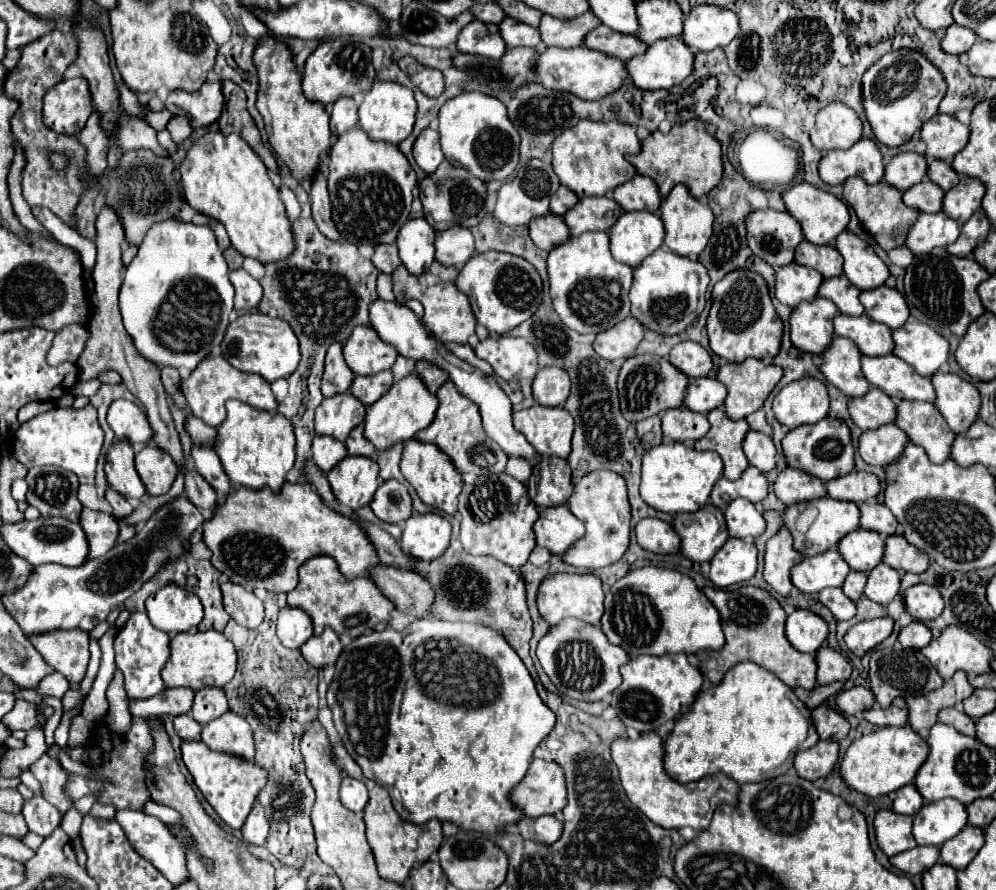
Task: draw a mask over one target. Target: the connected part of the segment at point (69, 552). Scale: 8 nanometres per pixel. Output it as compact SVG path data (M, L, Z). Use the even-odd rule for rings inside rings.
M38 518L38 520L22 520L18 524L2 526L4 542L16 552L20 558L30 562L32 566L40 566L44 562L62 562L64 566L78 566L88 560L90 548L86 534L78 522L68 522L66 518Z

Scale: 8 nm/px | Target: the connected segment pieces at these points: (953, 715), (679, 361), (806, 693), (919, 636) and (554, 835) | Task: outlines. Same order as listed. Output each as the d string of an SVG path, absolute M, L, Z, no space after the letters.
M944 708L944 710L938 714L938 722L954 726L954 728L960 730L962 734L974 736L974 732L976 732L976 728L974 728L974 726L976 726L976 720L970 718L966 712L958 710L958 708Z
M686 340L686 342L678 342L672 350L668 360L684 374L688 374L690 378L698 378L698 376L708 376L708 372L712 370L712 356L696 342Z
M834 682L834 684L826 684L826 686L816 686L816 688L812 688L812 690L796 688L796 694L798 694L798 698L812 710L812 708L824 704L830 696L840 694L842 688L844 688L842 682Z
M912 620L908 626L904 626L898 636L898 642L906 648L924 648L930 644L930 640L932 640L930 628L918 620Z
M556 816L522 818L518 822L518 828L520 828L520 834L526 840L534 840L534 842L542 842L542 844L556 842L562 836L562 832L564 832L564 824Z

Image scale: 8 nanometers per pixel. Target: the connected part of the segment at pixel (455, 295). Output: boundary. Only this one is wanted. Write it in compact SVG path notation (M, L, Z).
M436 260L420 276L410 274L404 266L398 266L392 272L394 296L396 296L396 302L406 302L406 300L412 300L412 298L416 298L418 302L422 302L422 306L424 306L424 324L442 342L460 342L460 344L466 344L468 338L474 334L476 318L472 314L468 296L456 288L456 276L458 276L456 268L440 266L440 262L436 262Z

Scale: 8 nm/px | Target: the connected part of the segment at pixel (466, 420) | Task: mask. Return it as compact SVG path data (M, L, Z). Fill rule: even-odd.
M450 380L442 384L442 388L438 390L436 396L440 400L440 406L436 410L436 416L430 422L428 428L424 428L424 430L420 430L416 434L416 440L432 442L442 452L448 452L450 458L452 458L452 462L454 462L454 466L458 468L460 474L480 476L480 474L492 474L492 472L504 470L508 456L500 450L500 446L496 446L496 442L492 442L484 434L478 406L472 400L468 400L464 394L460 394L456 390L454 382L450 382Z

